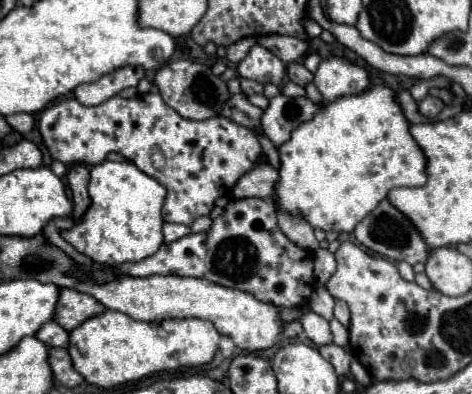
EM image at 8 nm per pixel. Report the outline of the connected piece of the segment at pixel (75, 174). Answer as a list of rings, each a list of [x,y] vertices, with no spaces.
[[[74,164],[68,168],[68,184],[72,188],[72,200],[74,200],[74,222],[80,222],[84,212],[90,206],[90,196],[88,196],[88,180],[90,180],[90,170],[84,164]]]

